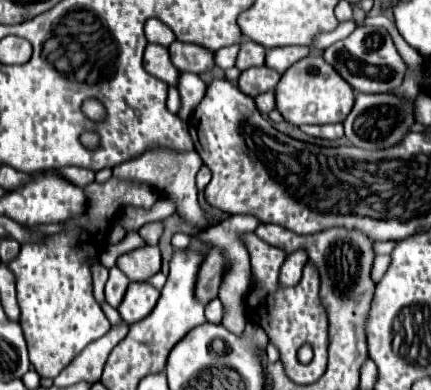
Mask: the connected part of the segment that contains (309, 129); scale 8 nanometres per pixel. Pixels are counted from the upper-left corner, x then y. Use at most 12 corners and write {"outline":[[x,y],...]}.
{"outline":[[343,124],[301,126],[303,132],[315,138],[339,140]]}

